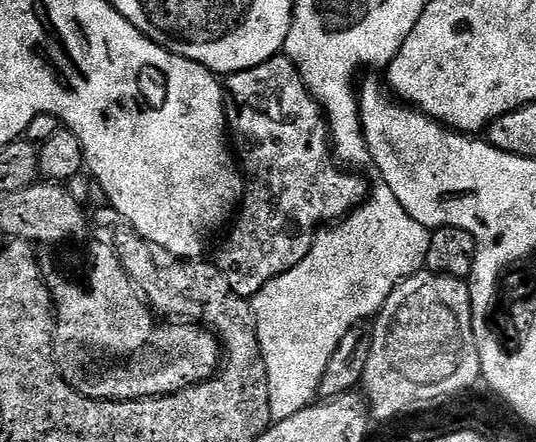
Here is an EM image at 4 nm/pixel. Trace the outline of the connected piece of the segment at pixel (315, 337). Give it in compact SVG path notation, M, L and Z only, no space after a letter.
M378 181L376 185L352 214L346 214L336 224L318 230L311 252L307 252L295 268L268 282L251 300L257 321L257 339L267 364L274 422L287 420L287 416L295 416L295 412L303 412L303 408L314 405L321 389L323 372L327 372L327 364L331 356L335 356L339 340L343 340L351 328L373 320L401 282L426 269L430 227L411 217L385 182Z

